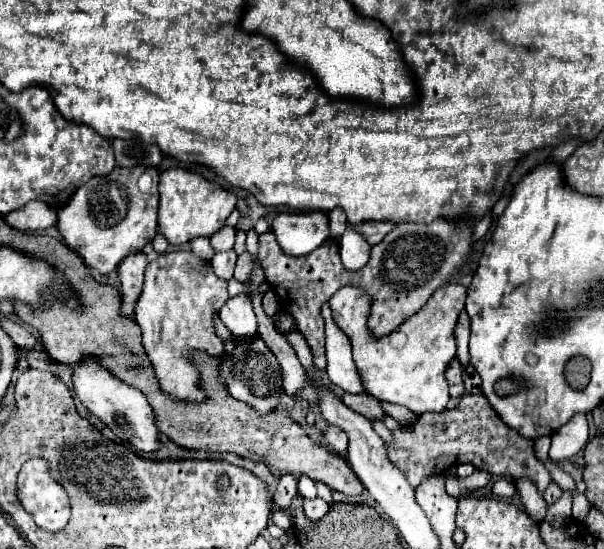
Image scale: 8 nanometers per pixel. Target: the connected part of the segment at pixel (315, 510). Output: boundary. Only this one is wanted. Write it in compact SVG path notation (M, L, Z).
M316 497L316 499L303 499L304 513L312 521L318 521L328 509L330 509L328 503L324 499L320 499L320 497Z

